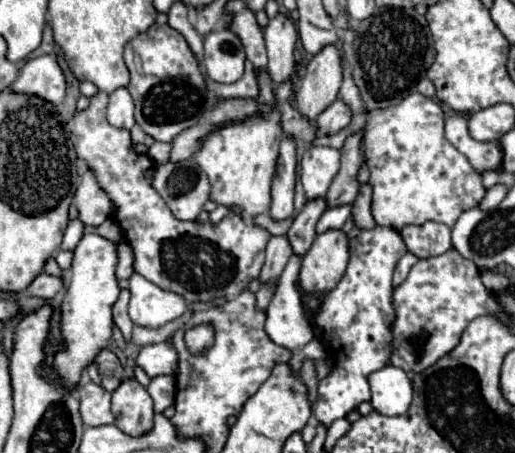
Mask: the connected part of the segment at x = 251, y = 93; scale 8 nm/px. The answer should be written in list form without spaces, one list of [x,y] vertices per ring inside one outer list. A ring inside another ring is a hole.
[[[247,61],[245,63],[245,75],[233,84],[221,84],[213,82],[208,86],[212,95],[217,97],[255,97],[257,95],[257,83],[253,77],[253,67]]]

